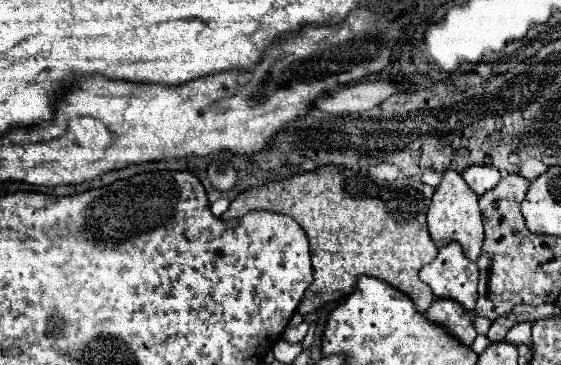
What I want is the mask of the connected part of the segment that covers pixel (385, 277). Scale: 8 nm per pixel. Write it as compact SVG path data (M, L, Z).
M329 165L283 181L269 181L261 187L247 189L231 201L229 209L221 215L221 219L229 221L229 219L239 219L251 211L271 211L271 213L289 215L303 227L311 245L311 265L315 277L313 285L305 291L301 305L297 307L297 313L303 317L317 311L321 305L329 301L339 301L341 297L349 295L357 283L355 279L359 279L361 275L369 275L393 285L395 289L399 289L401 293L413 299L417 311L425 313L433 303L433 293L425 283L421 283L419 269L437 257L437 247L429 239L427 221L425 221L433 191L435 191L433 187L425 183L413 183L409 179L399 179L393 183L373 183L373 181L347 183L343 169Z

